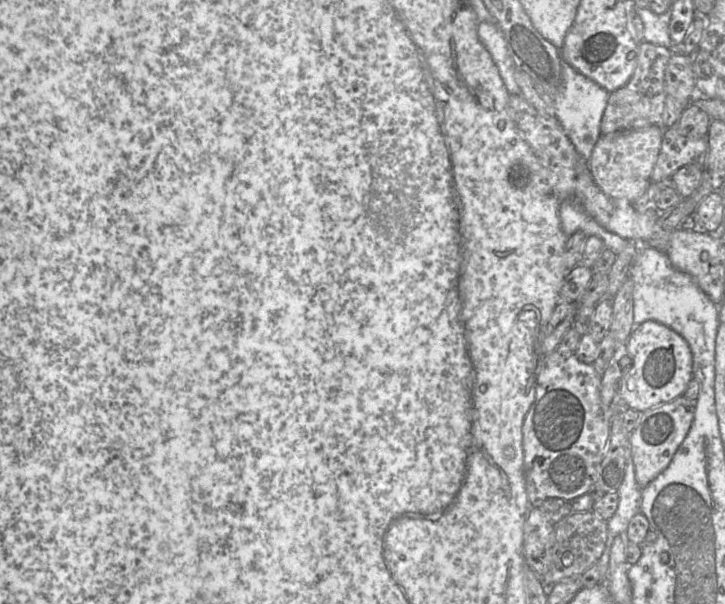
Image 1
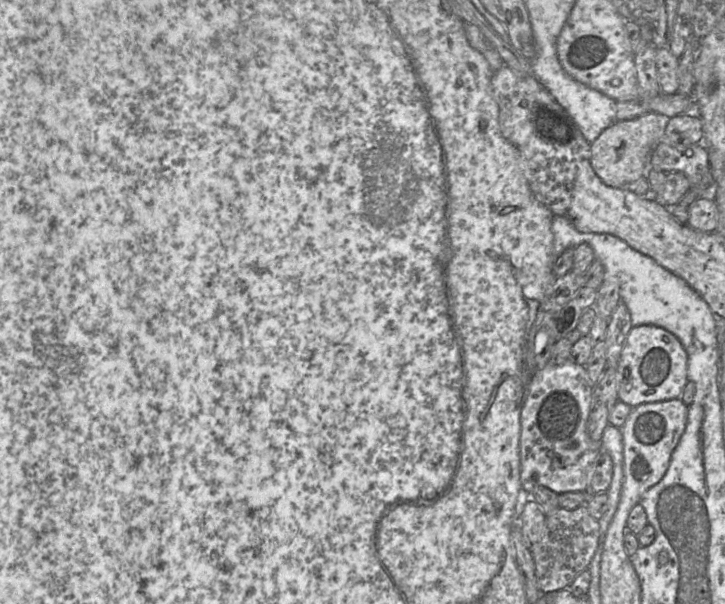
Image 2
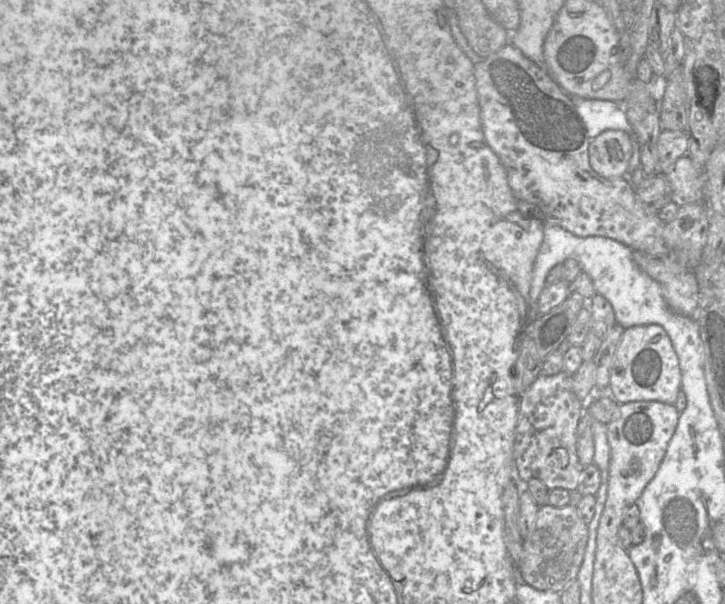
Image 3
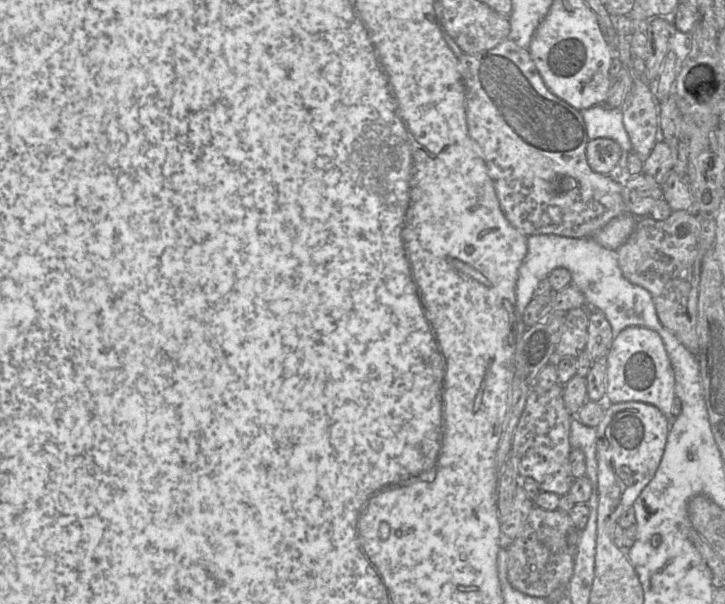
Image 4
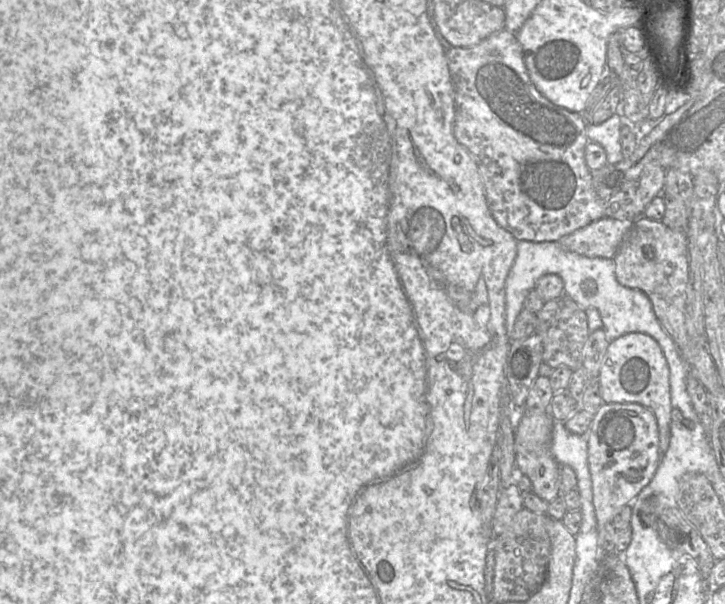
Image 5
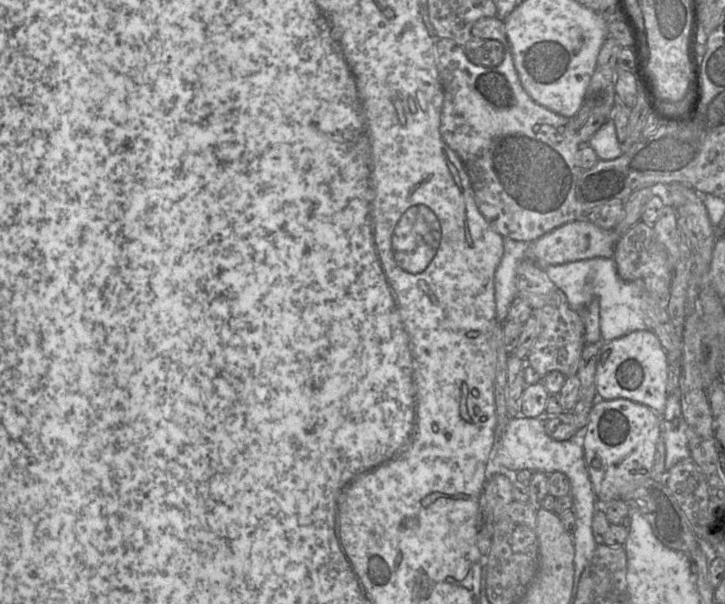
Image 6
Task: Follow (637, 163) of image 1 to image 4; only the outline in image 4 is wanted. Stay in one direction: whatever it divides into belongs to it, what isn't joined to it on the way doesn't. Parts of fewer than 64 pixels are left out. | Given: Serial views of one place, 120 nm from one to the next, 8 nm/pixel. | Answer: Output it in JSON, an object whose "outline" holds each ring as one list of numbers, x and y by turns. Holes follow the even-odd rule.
{"outline":[[596,138,589,140,586,148,587,162,597,173,608,175,617,169,622,149,610,138]]}

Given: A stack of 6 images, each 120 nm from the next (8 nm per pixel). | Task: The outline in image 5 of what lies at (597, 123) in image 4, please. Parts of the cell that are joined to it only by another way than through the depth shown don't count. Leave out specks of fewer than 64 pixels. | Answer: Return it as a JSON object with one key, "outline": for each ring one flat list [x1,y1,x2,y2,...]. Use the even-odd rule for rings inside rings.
{"outline":[[615,113,600,124,587,123,586,135,589,141,600,144,607,155,609,164,616,164,623,160,620,143,620,129,622,117]]}

